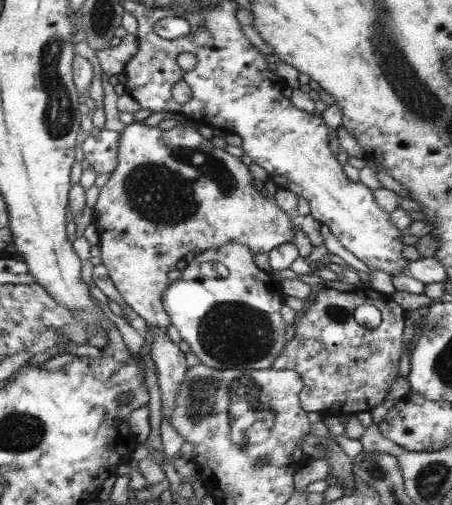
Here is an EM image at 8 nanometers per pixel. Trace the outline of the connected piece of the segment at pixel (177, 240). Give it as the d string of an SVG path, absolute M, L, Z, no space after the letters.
M179 117L188 126L175 126L163 130L156 126L142 128L137 121L124 125L119 136L117 167L111 178L100 188L93 217L98 229L101 264L108 269L108 276L116 285L121 298L137 317L146 321L148 327L169 329L172 317L164 309L164 292L173 283L173 269L187 260L190 253L201 253L212 247L228 243L246 245L253 253L267 253L293 241L291 218L272 199L261 195L253 184L250 169L235 155L213 146L203 138L198 128L190 126L191 119Z

